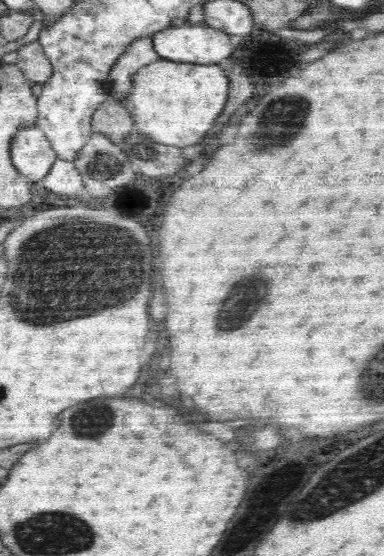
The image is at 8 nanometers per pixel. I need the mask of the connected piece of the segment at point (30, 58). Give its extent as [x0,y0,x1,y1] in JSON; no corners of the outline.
[16,40,53,84]

